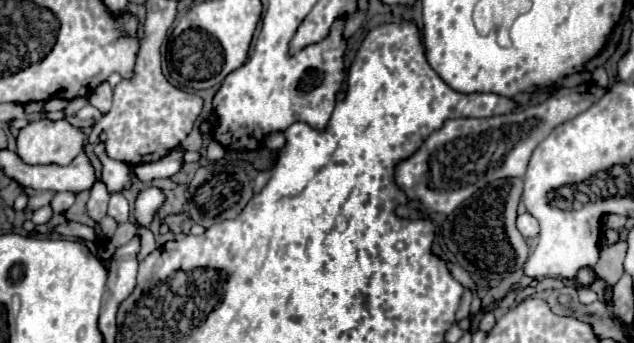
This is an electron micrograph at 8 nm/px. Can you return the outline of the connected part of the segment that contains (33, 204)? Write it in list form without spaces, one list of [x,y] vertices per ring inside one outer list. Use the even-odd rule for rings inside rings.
[[[38,192],[38,194],[34,194],[34,196],[30,198],[30,202],[28,202],[28,210],[36,210],[36,208],[40,208],[40,206],[50,204],[52,196],[54,196],[54,194],[50,194],[50,192]]]

